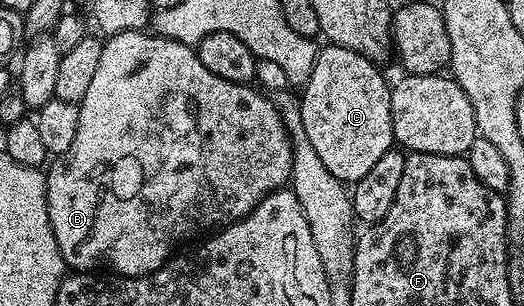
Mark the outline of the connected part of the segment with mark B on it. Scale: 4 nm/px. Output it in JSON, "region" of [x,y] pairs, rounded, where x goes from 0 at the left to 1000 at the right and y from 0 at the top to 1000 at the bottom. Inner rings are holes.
{"region":[[[290,101],[275,105],[237,105],[235,111],[219,111],[206,121],[195,141],[193,173],[189,176],[189,216],[181,225],[181,242],[174,252],[174,268],[166,278],[166,307],[158,307],[151,343],[151,425],[143,425],[143,454],[135,464],[135,477],[128,477],[128,490],[118,510],[107,513],[99,526],[101,552],[92,552],[86,582],[86,644],[90,647],[90,699],[97,725],[97,752],[105,765],[105,791],[113,804],[113,830],[124,846],[126,866],[134,879],[151,889],[177,889],[191,863],[202,863],[210,892],[225,902],[284,902],[290,889],[302,889],[315,866],[315,853],[332,833],[336,797],[345,797],[351,784],[361,784],[366,771],[382,775],[389,752],[391,732],[414,732],[406,739],[427,739],[443,722],[458,719],[462,706],[469,706],[475,690],[489,673],[506,641],[515,641],[519,627],[542,618],[553,598],[559,569],[559,474],[552,451],[552,431],[544,422],[544,402],[536,382],[534,350],[527,337],[521,340],[506,314],[504,297],[492,294],[489,284],[473,275],[450,275],[433,255],[418,255],[418,242],[403,242],[403,229],[395,229],[395,216],[387,216],[387,203],[380,203],[374,167],[366,154],[351,144],[330,144],[317,118],[303,118]]]}

